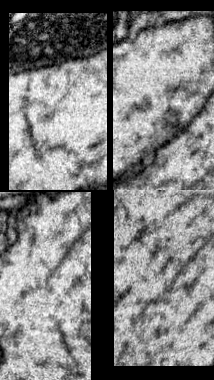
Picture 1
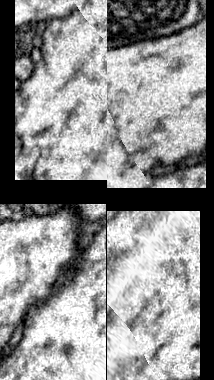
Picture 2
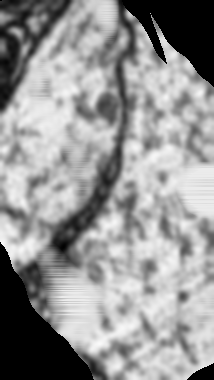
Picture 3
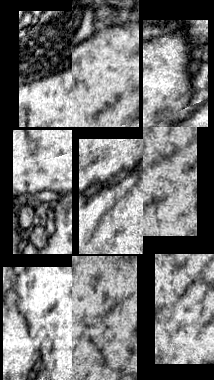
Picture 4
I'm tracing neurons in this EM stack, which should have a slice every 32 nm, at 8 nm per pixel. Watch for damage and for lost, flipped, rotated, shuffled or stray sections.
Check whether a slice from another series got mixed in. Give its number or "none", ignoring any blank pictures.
none

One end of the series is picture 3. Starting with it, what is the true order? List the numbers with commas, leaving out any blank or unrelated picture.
3, 1, 4, 2

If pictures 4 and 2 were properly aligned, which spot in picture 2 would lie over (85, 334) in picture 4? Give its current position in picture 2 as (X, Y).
(94, 168)

